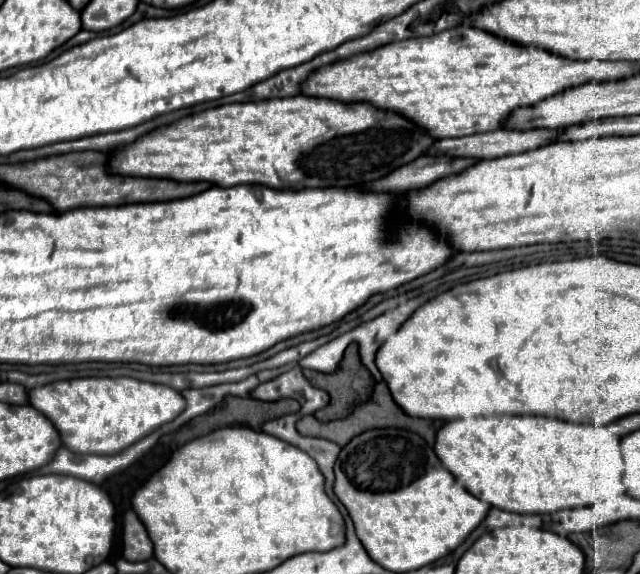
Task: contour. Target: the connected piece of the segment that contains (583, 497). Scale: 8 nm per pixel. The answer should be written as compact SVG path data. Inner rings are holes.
M534 415L454 419L436 433L434 453L438 453L440 463L454 475L454 479L458 479L458 483L462 483L462 487L466 487L466 491L502 511L554 513L624 495L620 437L608 427L596 427L590 423L566 423L560 419Z

